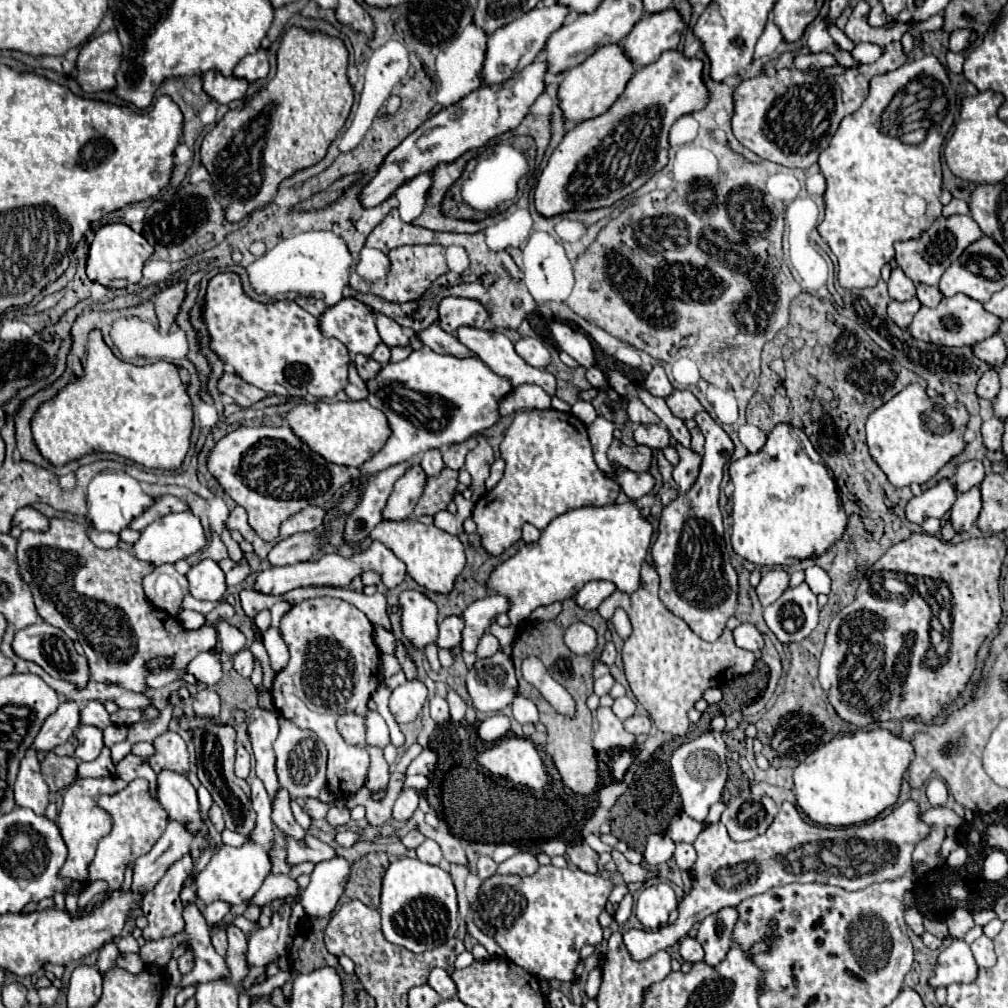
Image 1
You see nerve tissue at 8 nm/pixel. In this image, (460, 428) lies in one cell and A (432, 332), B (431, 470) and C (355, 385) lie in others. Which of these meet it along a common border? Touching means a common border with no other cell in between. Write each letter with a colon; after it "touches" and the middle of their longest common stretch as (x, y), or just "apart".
A: touches (448, 354)
B: touches (428, 450)
C: touches (366, 388)

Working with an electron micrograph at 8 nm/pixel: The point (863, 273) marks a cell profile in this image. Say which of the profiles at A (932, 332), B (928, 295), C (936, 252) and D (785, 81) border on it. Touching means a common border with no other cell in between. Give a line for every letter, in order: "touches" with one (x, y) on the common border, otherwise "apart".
A: apart
B: apart
C: touches (912, 238)
D: touches (859, 106)

